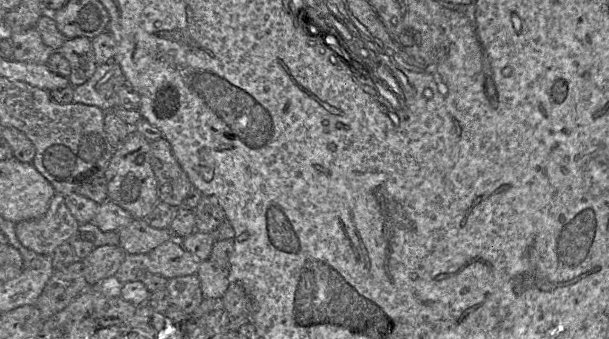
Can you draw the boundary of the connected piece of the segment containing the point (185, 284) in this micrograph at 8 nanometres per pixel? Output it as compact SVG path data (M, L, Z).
M196 274L169 279L166 289L170 295L170 305L177 306L188 316L203 300L200 280Z

